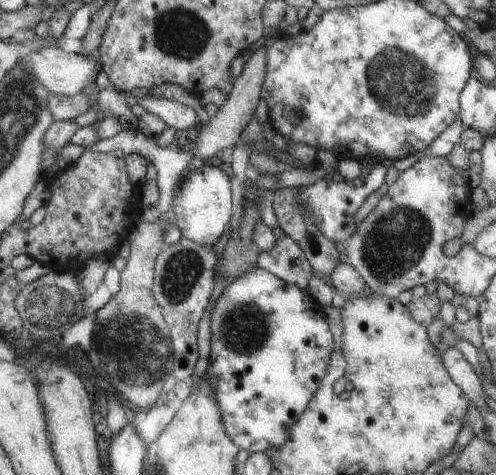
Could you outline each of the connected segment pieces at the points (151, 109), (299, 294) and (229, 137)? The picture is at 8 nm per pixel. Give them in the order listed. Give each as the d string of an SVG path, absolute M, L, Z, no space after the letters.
M143 97L138 104L146 108L146 112L160 115L167 126L174 127L176 130L186 130L200 122L197 112L192 107L178 103L178 101L160 97L156 100Z
M262 268L238 276L223 290L212 310L210 363L206 370L214 382L216 402L222 412L226 434L238 448L250 455L264 453L272 446L282 446L296 420L308 409L335 350L332 332L325 320L325 310L298 286L286 284Z
M262 43L255 48L254 54L246 65L244 71L232 86L232 91L229 93L227 100L219 106L218 113L214 118L210 118L206 125L200 130L200 134L196 138L194 148L196 152L194 158L190 161L188 167L183 171L181 178L184 178L188 171L192 169L196 170L204 166L204 162L210 159L220 151L224 151L227 148L236 147L240 143L240 135L244 131L244 128L255 117L255 111L260 103L260 90L262 90L262 82L264 82L264 76L266 76L266 48Z

